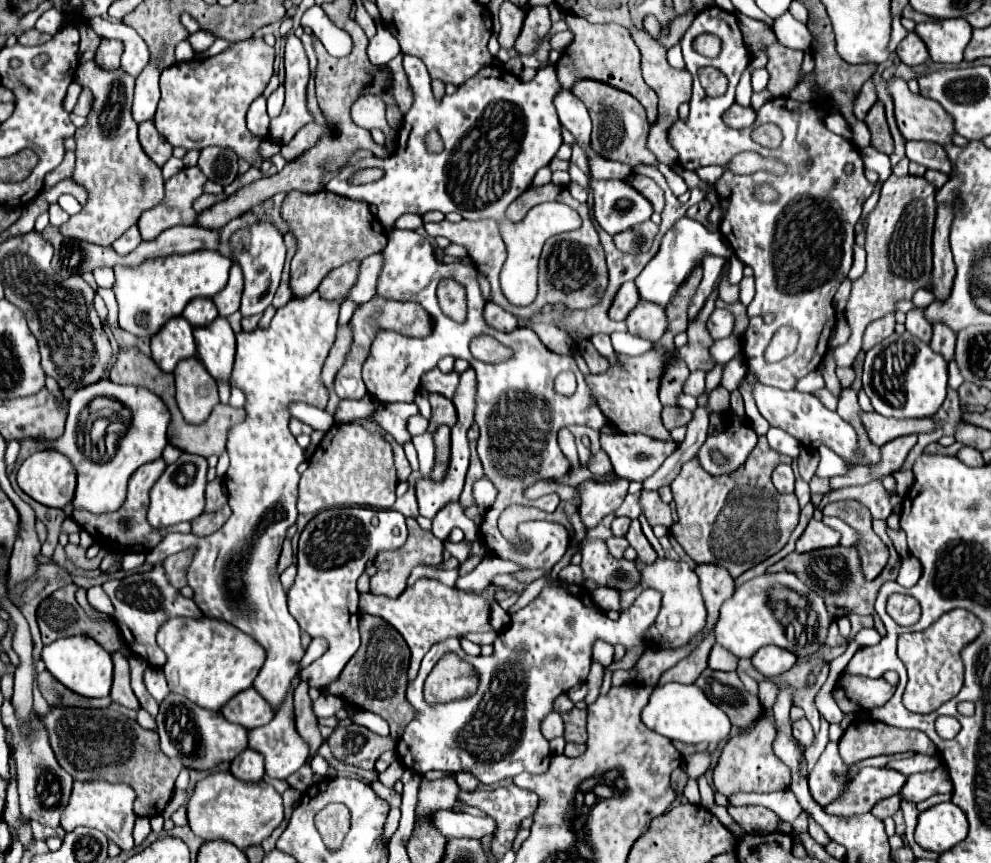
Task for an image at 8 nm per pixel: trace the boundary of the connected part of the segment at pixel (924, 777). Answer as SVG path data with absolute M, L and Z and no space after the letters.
M940 764L934 772L922 772L914 774L906 780L900 796L904 800L912 802L922 802L934 794L950 794L952 784L950 784L950 774L946 772L946 766Z

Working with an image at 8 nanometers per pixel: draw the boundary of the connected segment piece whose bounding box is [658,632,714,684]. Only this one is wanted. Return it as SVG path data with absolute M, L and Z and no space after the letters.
M712 632L698 644L698 648L684 660L680 660L676 666L666 670L660 676L658 684L668 684L668 682L680 682L680 684L694 684L700 672L708 666L708 654L710 648L714 646L714 636Z

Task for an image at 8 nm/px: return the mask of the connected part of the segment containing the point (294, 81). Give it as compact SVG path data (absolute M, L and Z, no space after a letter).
M290 34L286 38L286 80L284 80L284 88L286 88L286 102L284 108L280 112L280 116L270 120L270 140L274 144L288 144L296 132L314 122L314 116L308 110L306 104L306 86L308 86L308 58L304 52L304 46L300 42L300 38L296 38L294 34Z

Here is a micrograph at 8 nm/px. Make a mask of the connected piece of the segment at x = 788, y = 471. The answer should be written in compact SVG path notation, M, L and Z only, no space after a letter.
M780 464L774 469L772 482L778 492L792 494L795 489L795 475L790 464Z

